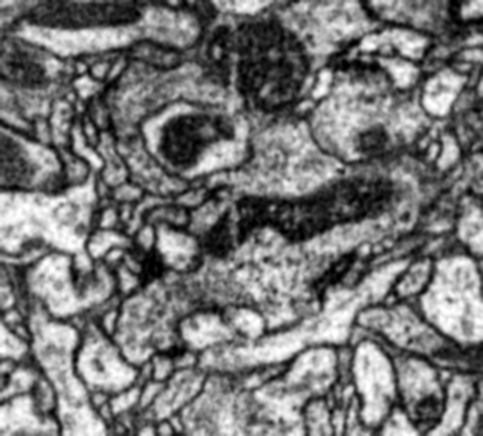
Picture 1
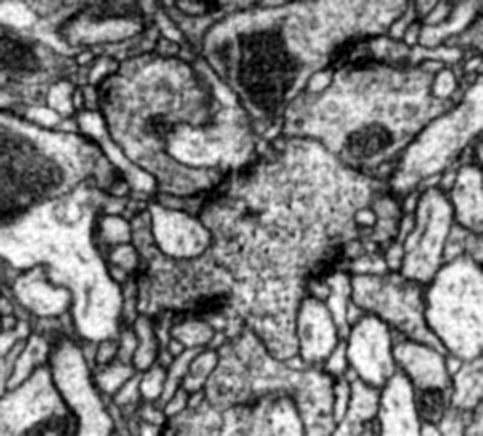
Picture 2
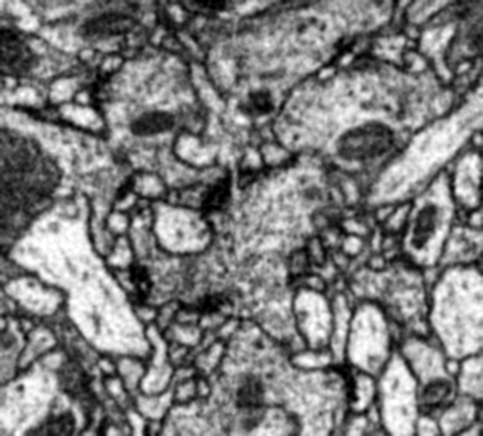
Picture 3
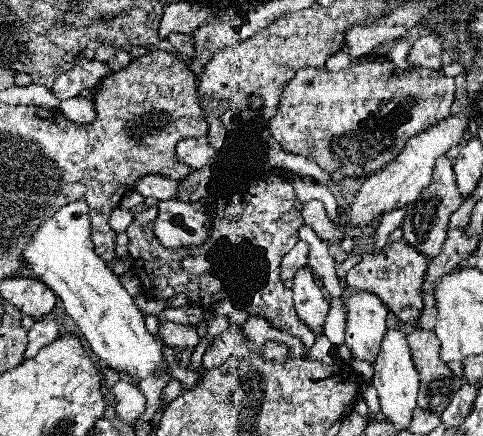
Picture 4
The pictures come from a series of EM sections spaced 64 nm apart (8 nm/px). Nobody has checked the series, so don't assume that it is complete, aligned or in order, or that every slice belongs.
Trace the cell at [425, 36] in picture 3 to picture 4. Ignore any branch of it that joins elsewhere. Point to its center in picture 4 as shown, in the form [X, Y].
[427, 52]

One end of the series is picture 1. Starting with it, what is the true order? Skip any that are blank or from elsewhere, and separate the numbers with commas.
1, 2, 3, 4

